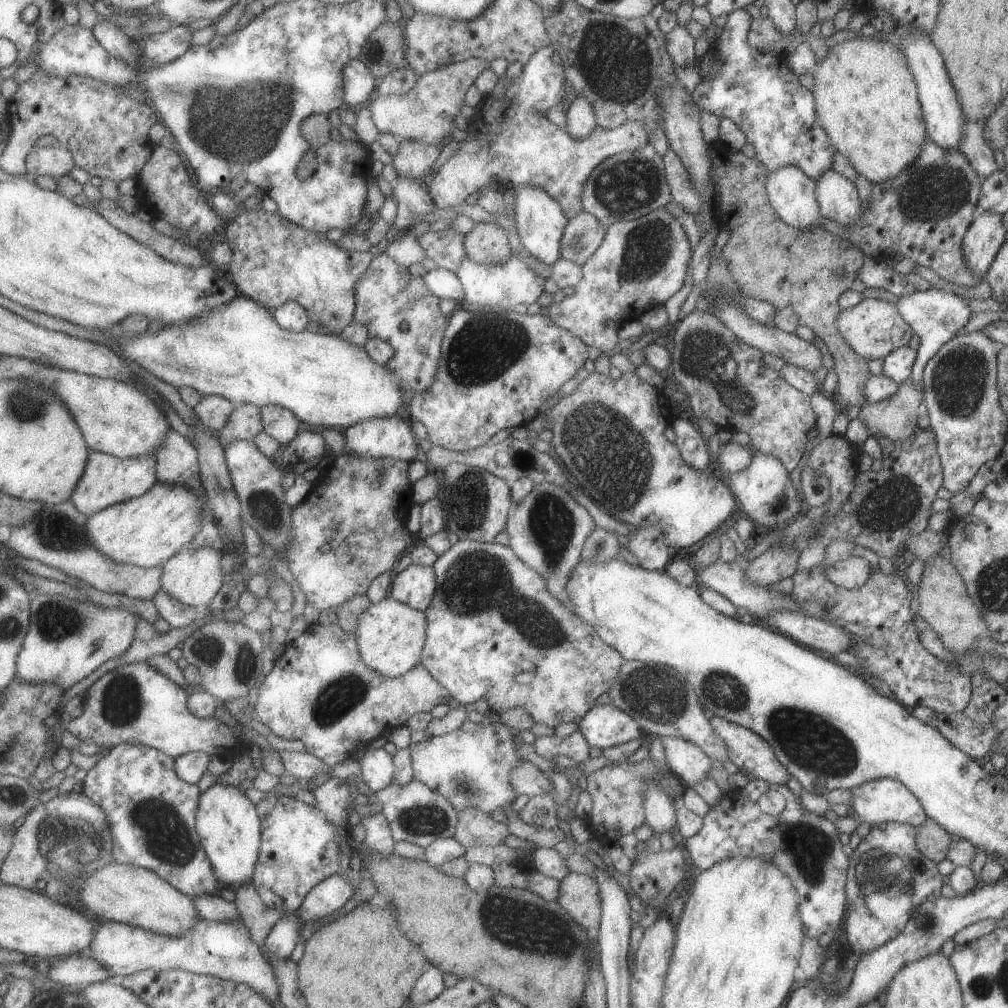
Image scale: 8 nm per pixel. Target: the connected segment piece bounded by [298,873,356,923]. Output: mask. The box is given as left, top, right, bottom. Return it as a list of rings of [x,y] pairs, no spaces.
[[[338,873],[319,883],[301,905],[298,912],[303,921],[311,923],[341,910],[356,891],[356,884]]]

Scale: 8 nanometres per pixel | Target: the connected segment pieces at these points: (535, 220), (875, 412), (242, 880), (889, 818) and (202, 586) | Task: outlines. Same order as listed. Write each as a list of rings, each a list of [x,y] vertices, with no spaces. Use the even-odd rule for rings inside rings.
[[[519,185],[512,188],[516,193],[514,226],[521,238],[521,244],[535,258],[553,266],[562,258],[562,240],[570,218],[561,203],[544,188],[535,185]]]
[[[909,379],[899,384],[893,396],[860,408],[857,418],[865,425],[867,436],[885,436],[892,443],[913,440],[922,392]]]
[[[215,783],[202,792],[197,816],[197,831],[200,834],[204,849],[208,852],[208,857],[212,862],[215,872],[223,880],[227,888],[231,888],[237,893],[240,886],[243,886],[247,881],[253,880],[256,873],[256,864],[260,857],[263,837],[262,818],[258,808],[249,800],[249,796],[241,788],[228,784]]]
[[[889,777],[870,780],[849,790],[852,794],[850,807],[853,808],[853,812],[858,816],[859,822],[863,821],[869,825],[876,825],[895,821],[907,823],[917,829],[927,818],[919,800],[898,780],[893,780]]]
[[[213,547],[187,548],[172,556],[165,564],[162,574],[162,588],[181,603],[195,608],[207,608],[213,602],[224,583],[223,557],[225,553]]]

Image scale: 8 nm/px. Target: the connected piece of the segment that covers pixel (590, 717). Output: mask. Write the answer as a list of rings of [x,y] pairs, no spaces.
[[[611,703],[593,706],[577,725],[587,744],[601,751],[642,738],[639,722]]]

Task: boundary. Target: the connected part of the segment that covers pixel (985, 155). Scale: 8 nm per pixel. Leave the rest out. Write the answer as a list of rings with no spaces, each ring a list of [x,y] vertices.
[[[966,120],[958,150],[983,180],[997,170],[997,164],[993,150],[984,142],[982,134],[981,123]]]

